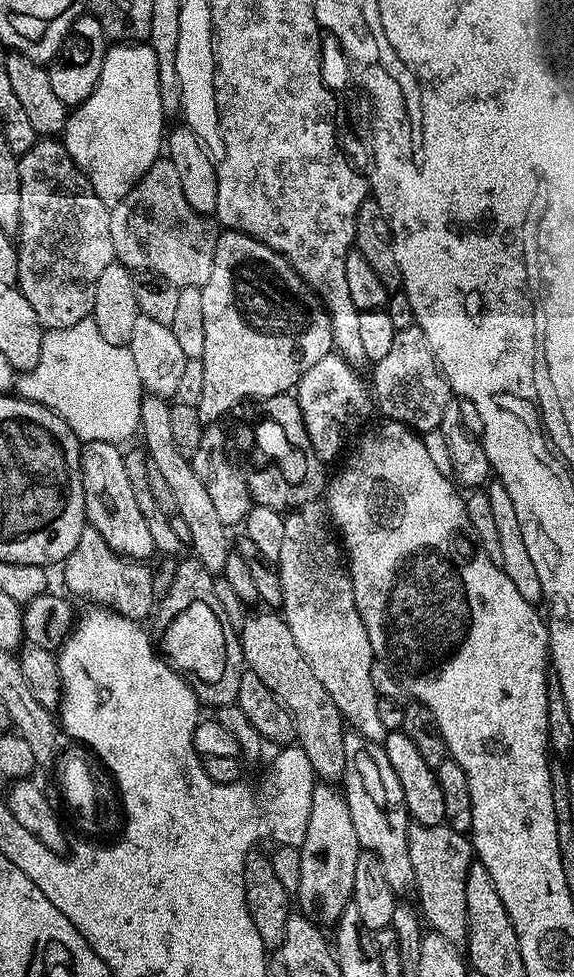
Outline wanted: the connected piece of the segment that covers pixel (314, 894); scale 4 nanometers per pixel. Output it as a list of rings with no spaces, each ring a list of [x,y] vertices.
[[[317,782],[314,786],[314,798],[310,800],[310,826],[306,826],[306,838],[298,847],[302,854],[302,878],[294,896],[300,899],[299,911],[317,925],[335,925],[346,906],[352,903],[354,870],[362,855],[354,821],[350,819],[350,806],[335,783]]]

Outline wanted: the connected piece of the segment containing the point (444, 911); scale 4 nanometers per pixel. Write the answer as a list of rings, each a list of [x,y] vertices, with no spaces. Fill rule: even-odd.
[[[409,823],[408,841],[410,842],[410,866],[414,866],[414,893],[416,892],[416,900],[420,903],[418,912],[423,923],[431,931],[442,934],[442,938],[446,938],[446,942],[457,946],[467,945],[466,874],[469,864],[474,860],[471,839],[463,832],[449,828],[445,823],[438,826]]]

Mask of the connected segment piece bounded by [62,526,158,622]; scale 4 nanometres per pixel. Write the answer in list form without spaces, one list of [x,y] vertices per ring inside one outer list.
[[[86,526],[82,530],[82,534],[78,534],[78,542],[74,545],[74,550],[70,550],[70,554],[62,561],[63,568],[64,584],[73,592],[73,594],[71,593],[73,597],[81,596],[82,599],[88,600],[84,602],[109,608],[111,612],[117,612],[119,616],[125,616],[137,622],[147,621],[147,616],[153,615],[154,605],[158,600],[153,580],[153,569],[147,563],[127,556],[120,556],[114,550],[110,550],[110,546],[106,546],[106,538],[102,538],[102,534],[98,534],[98,530]]]

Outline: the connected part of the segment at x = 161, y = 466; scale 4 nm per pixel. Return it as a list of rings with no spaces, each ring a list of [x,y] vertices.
[[[145,395],[141,399],[140,432],[142,437],[144,436],[142,447],[148,453],[151,467],[166,477],[166,483],[174,493],[174,499],[178,501],[178,515],[185,520],[186,527],[190,530],[191,555],[196,557],[198,562],[202,562],[211,574],[220,574],[223,573],[230,551],[230,540],[228,544],[230,528],[218,518],[218,513],[210,502],[210,494],[206,494],[206,486],[202,486],[198,474],[194,474],[191,459],[178,454],[178,446],[174,446],[174,433],[170,427],[171,409],[172,404],[165,397]]]

